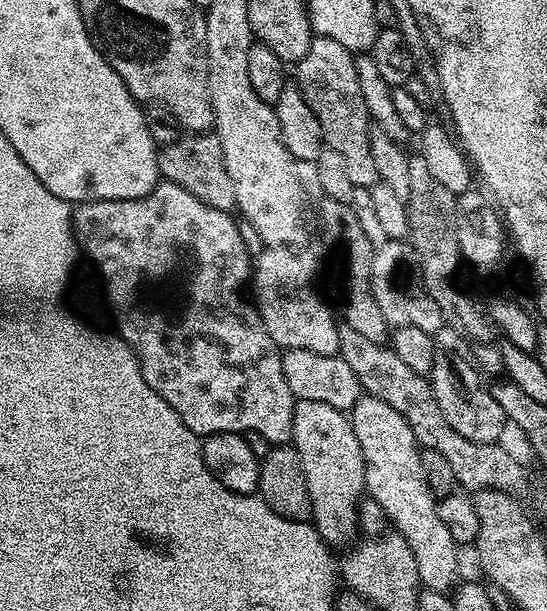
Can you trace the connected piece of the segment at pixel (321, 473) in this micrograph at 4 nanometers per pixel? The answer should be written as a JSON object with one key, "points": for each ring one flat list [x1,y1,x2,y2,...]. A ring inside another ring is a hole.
{"points":[[311,399,297,400,292,420,292,441,306,475,306,487,312,504,311,524,316,526,316,533,325,545,337,547,336,545,346,544,358,533,358,510,365,492,362,447,358,447,358,435,354,435,351,420,341,410,327,406,326,403]]}

